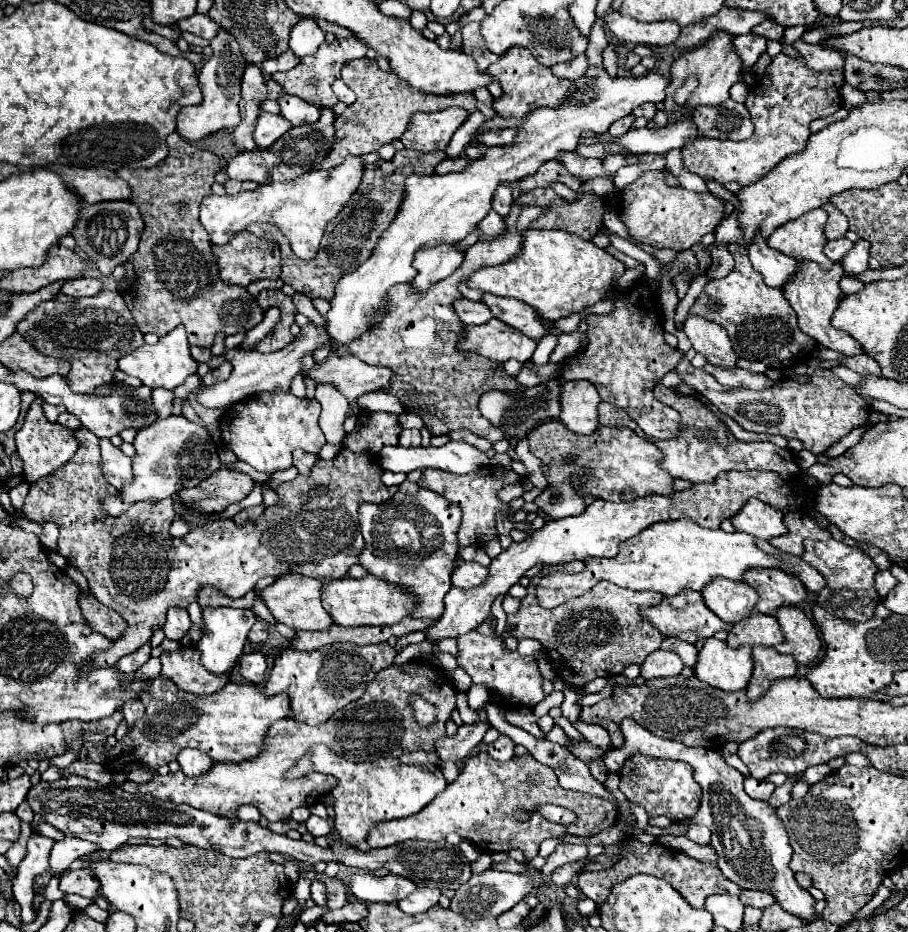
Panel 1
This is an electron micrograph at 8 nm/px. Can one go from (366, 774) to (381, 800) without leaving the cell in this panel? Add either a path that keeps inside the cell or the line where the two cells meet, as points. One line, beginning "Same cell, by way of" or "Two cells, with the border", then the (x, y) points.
Same cell, by way of (375, 789)

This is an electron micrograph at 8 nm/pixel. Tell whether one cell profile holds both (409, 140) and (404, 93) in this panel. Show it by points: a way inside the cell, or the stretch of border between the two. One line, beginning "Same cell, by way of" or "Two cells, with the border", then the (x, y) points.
Two cells, with the border (400, 139), (407, 130), (411, 117), (415, 113), (439, 112), (451, 107), (460, 107), (467, 110), (470, 114)

